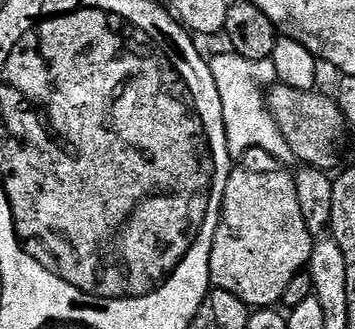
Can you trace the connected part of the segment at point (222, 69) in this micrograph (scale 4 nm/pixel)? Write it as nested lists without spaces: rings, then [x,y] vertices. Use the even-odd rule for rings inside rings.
[[[236,53],[228,54],[212,56],[209,59],[209,68],[215,77],[215,85],[219,85],[219,101],[223,101],[223,119],[230,152],[240,157],[246,151],[259,151],[266,156],[274,155],[282,162],[282,166],[294,166],[294,151],[267,106],[267,89],[277,83],[273,60],[251,61]]]

